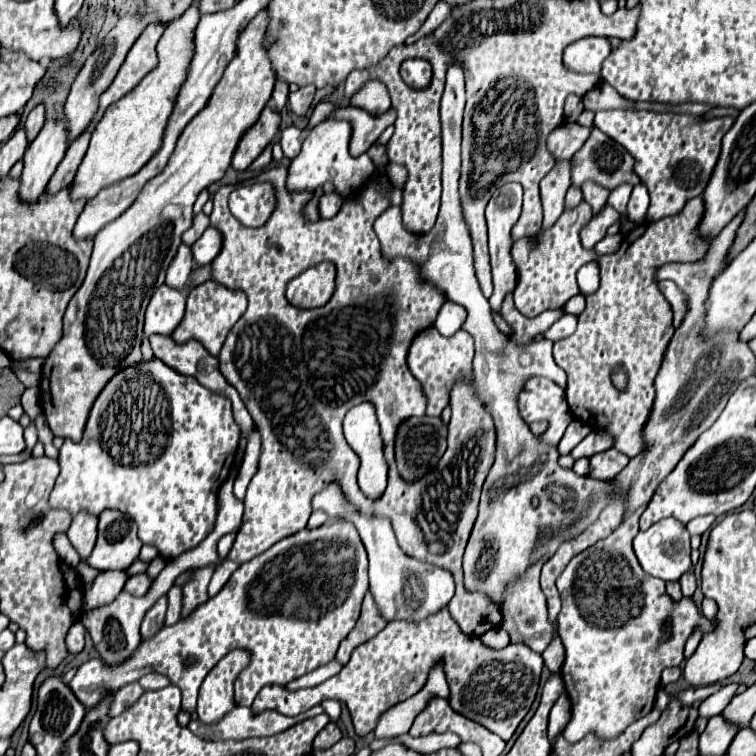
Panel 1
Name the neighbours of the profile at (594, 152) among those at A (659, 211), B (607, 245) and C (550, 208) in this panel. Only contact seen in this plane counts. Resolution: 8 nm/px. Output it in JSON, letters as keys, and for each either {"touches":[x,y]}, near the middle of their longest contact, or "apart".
{"A":{"touches":[623,147]},"B":"apart","C":{"touches":[571,172]}}

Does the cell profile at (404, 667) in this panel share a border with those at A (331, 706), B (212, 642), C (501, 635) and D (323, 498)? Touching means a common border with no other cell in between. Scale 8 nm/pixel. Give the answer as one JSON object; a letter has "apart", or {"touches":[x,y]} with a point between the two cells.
{"A":{"touches":[332,698]},"B":{"touches":[264,686]},"C":{"touches":[492,647]},"D":{"touches":[421,618]}}

